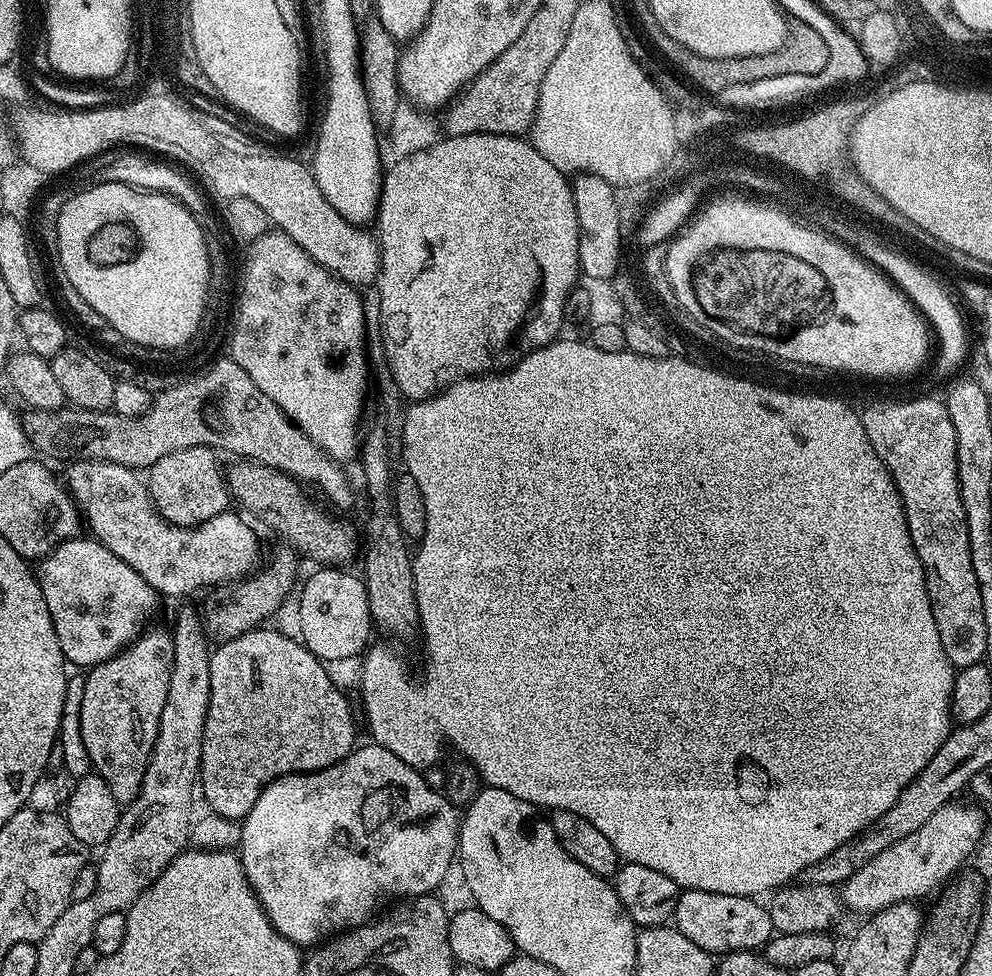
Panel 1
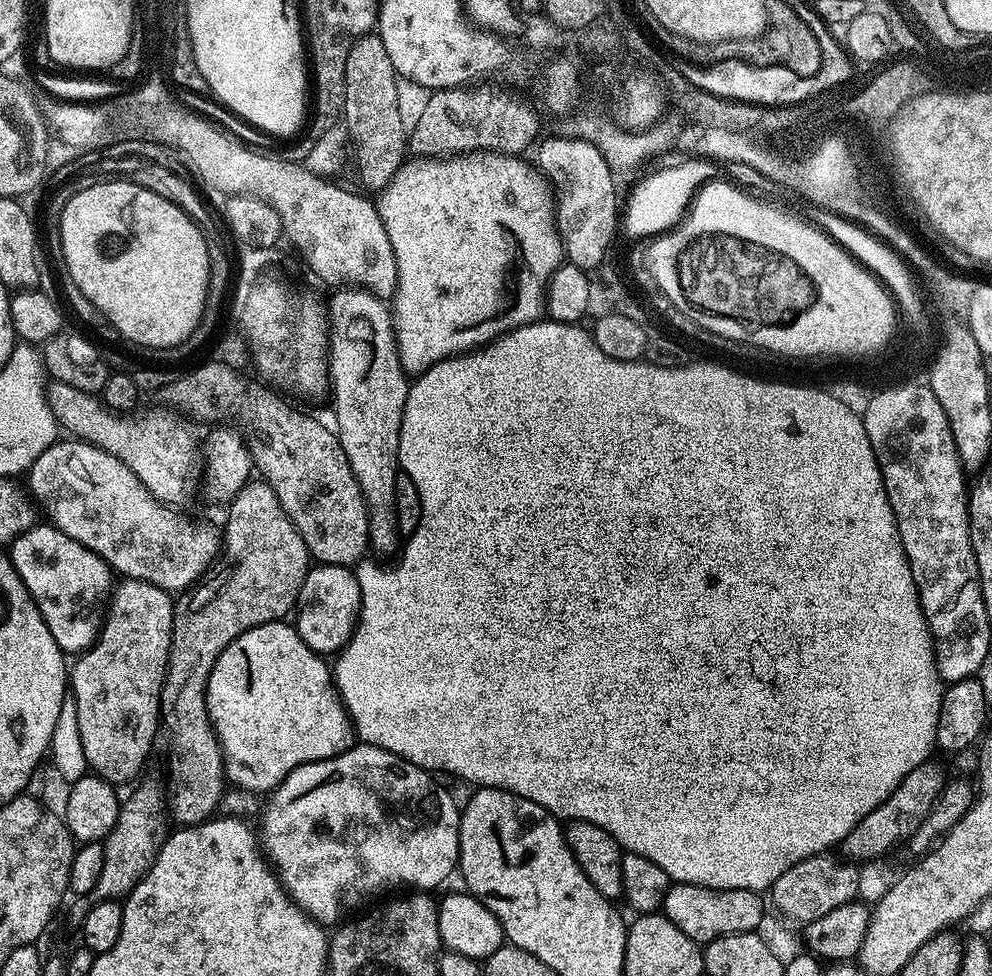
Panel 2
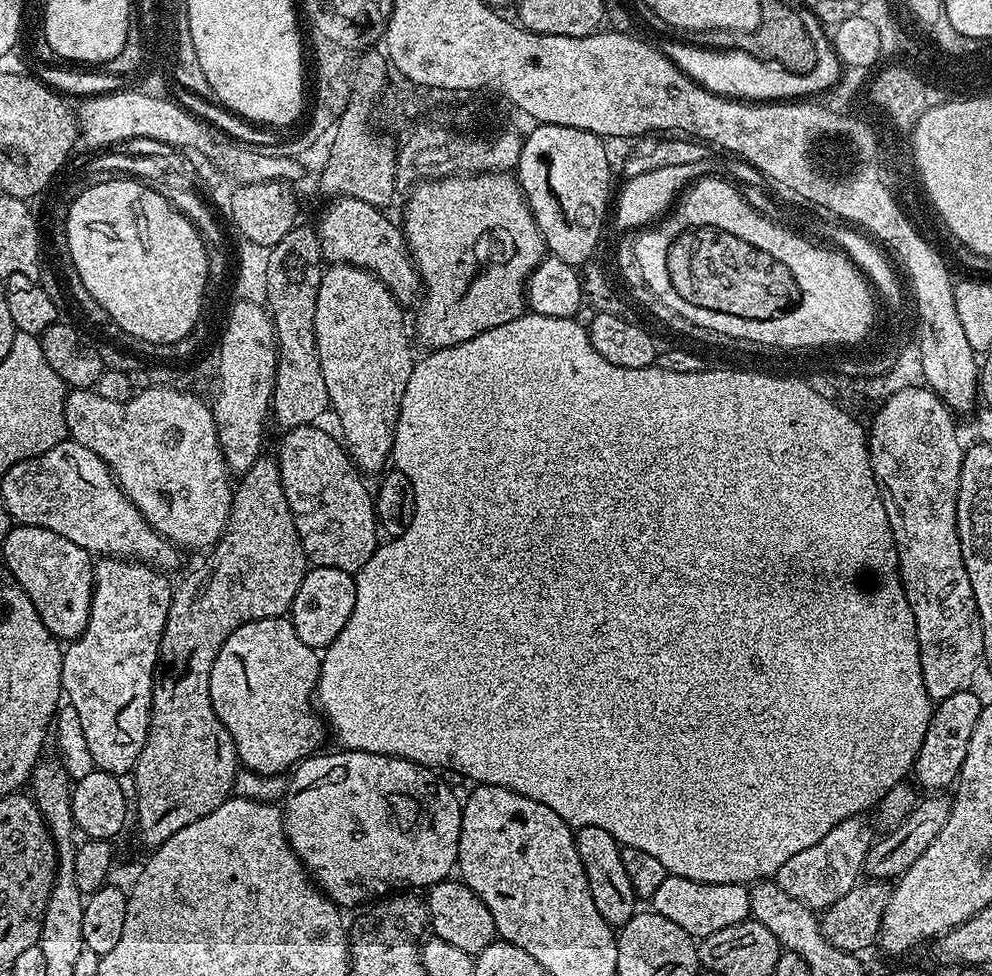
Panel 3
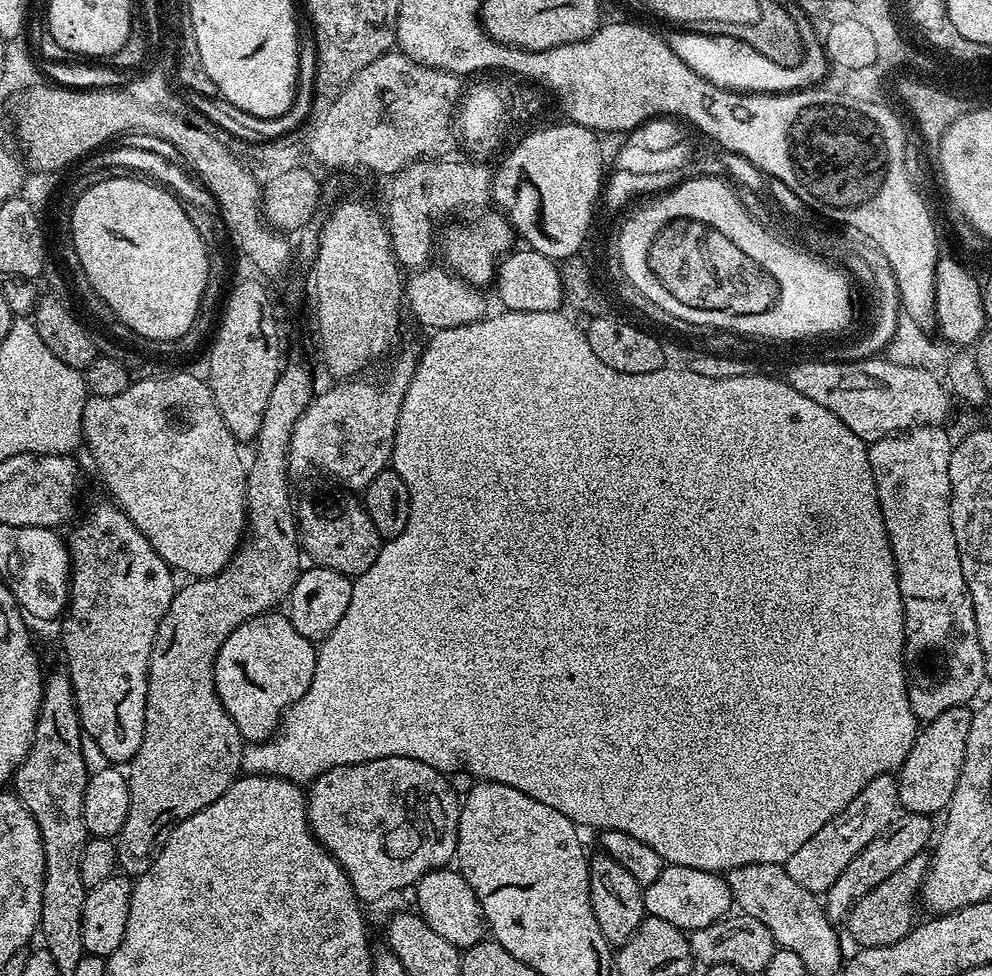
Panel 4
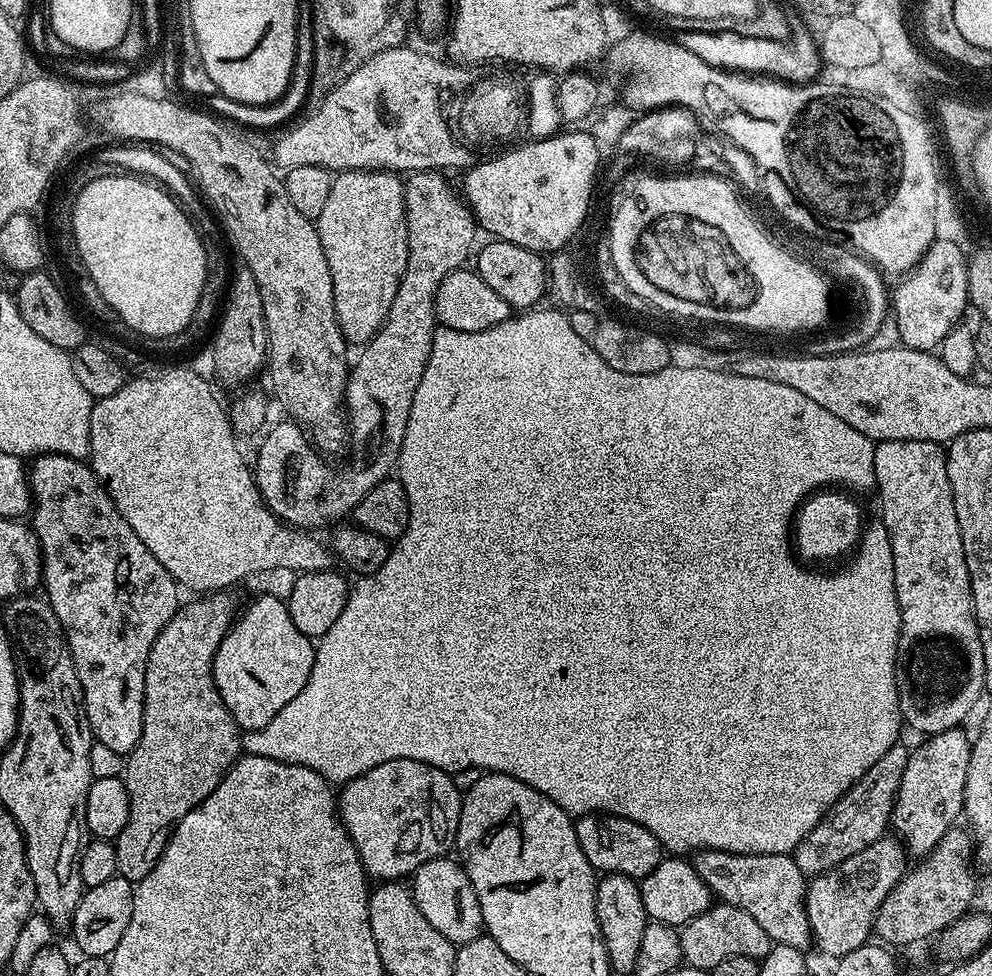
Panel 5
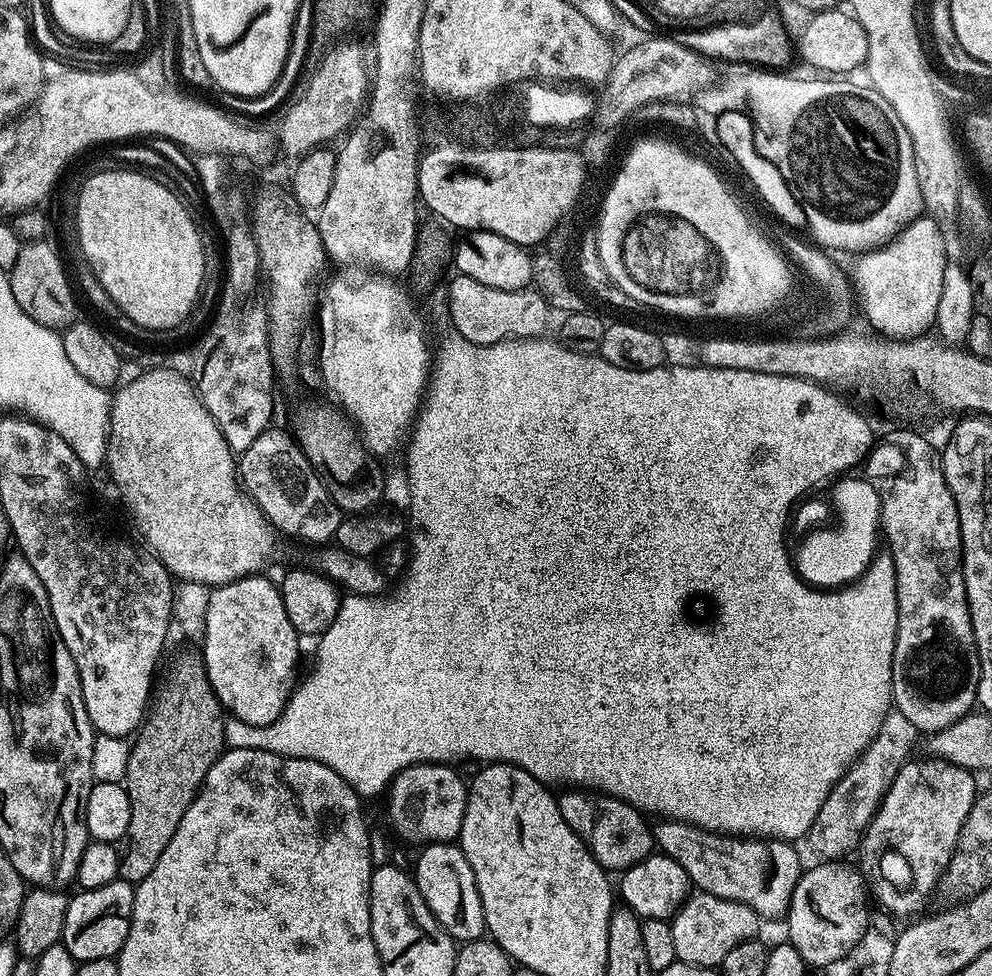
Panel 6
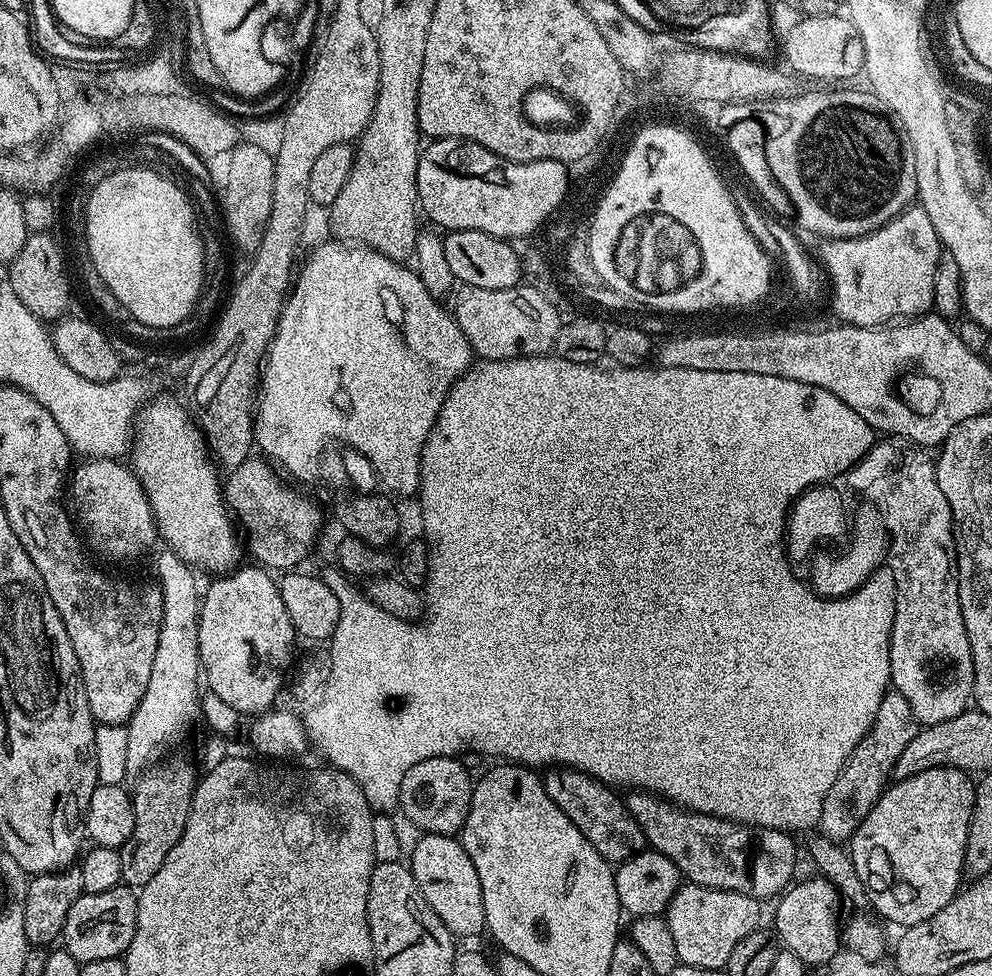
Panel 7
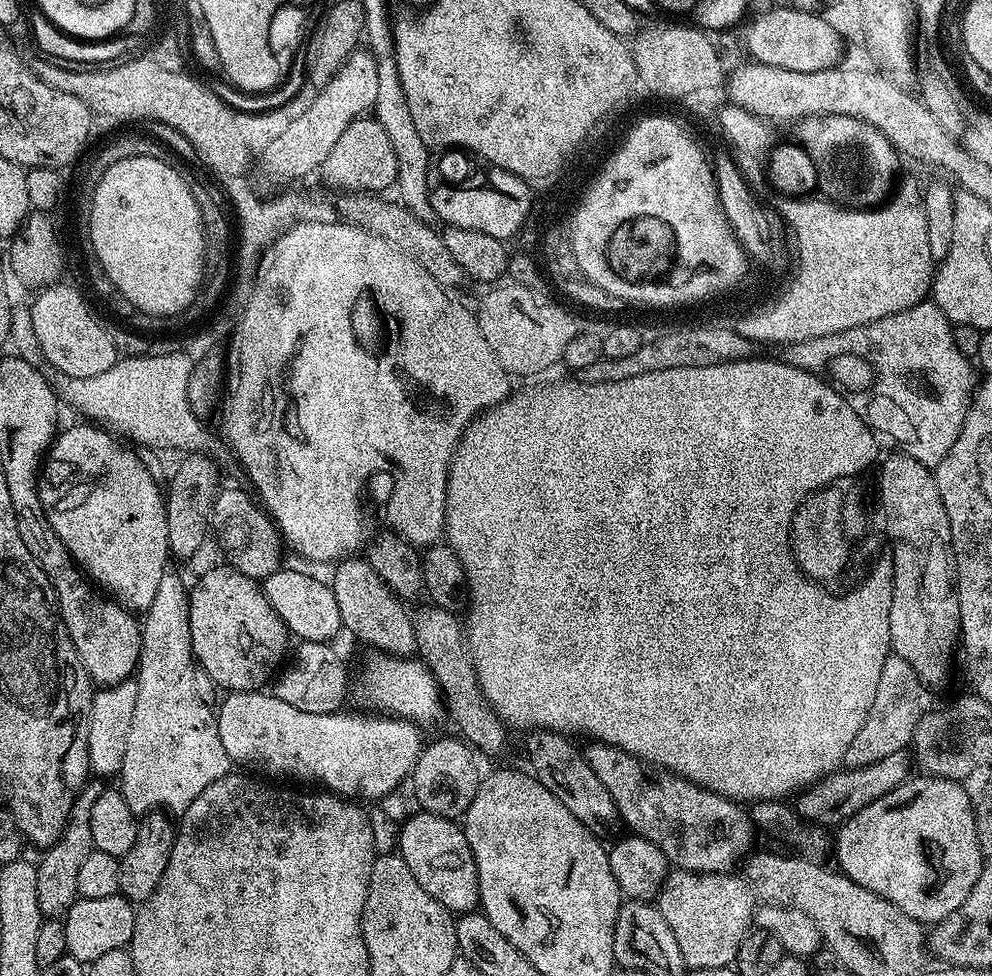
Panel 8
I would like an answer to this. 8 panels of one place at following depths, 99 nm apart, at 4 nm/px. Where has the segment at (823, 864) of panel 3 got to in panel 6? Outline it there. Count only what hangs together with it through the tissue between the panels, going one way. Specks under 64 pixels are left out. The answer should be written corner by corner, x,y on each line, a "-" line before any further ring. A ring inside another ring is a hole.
895,710
889,712
867,750
836,783
834,790
830,790
826,802
822,802
822,810
818,810
818,818
814,818
810,826
806,843
820,855
817,857
828,862
847,857
844,855
855,844
857,847
863,841
864,831
876,816
876,811
880,808
884,795
890,790
898,770
902,770
902,766
913,755
912,747
915,746
916,739
918,733
910,718

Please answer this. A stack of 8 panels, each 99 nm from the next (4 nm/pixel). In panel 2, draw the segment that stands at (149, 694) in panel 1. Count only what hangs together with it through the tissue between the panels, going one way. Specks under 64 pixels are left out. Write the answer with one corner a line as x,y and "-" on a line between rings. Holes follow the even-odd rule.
121,579
111,595
110,607
96,643
77,659
80,661
76,665
71,665
70,693
77,702
78,734
82,734
82,750
86,750
89,769
113,786
137,779
135,776
143,770
148,751
156,740
156,727
162,724
160,704
172,645
173,611
173,597
164,589
150,582

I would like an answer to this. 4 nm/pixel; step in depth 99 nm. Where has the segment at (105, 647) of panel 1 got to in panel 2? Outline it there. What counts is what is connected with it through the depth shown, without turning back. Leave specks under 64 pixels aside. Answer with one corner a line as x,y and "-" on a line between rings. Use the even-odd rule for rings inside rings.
37,523
28,532
21,534
17,540
10,545
10,555
12,565
16,568
16,573
22,578
26,590
34,598
46,626
50,626
50,634
54,634
54,642
65,654
83,654
96,643
96,637
100,634
102,627
102,609
109,603
110,593
114,588
114,573
108,567
108,563
94,550
82,546
74,538
70,538
51,523

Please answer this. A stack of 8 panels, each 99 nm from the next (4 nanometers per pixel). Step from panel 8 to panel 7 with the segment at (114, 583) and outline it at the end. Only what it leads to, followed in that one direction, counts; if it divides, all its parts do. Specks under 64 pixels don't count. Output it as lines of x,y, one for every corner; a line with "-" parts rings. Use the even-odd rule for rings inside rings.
93,457
82,462
70,476
70,506
79,527
108,554
134,556
144,551
155,542
158,533
149,500
136,476
125,463
122,465
113,457

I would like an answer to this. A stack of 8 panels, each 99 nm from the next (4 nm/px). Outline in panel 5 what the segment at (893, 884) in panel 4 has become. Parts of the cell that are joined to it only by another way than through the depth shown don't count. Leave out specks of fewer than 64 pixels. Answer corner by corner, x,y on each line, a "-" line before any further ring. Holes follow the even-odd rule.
960,826
949,828
938,846
934,846
934,850
919,862
913,863
890,890
890,894
886,894
876,911
875,935
880,935
879,939
888,946
916,944
927,936
935,937
969,911
973,907
972,899
976,896
976,876
968,861
968,852
970,856
973,848
974,841
965,829
963,832

